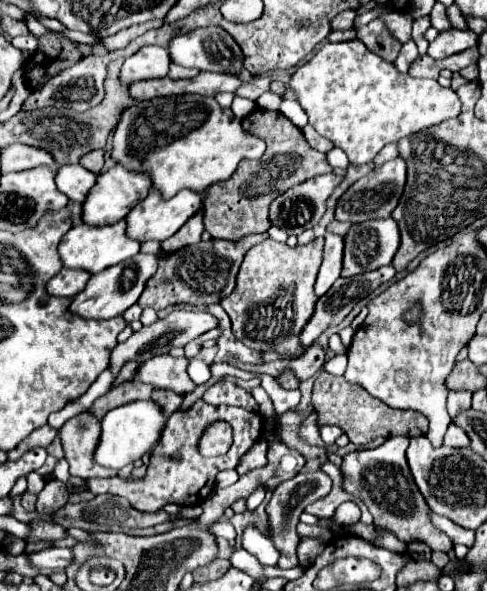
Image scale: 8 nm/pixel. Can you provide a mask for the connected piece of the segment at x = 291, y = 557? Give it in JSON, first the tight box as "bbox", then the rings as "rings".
{"bbox":[266,470,332,568],"rings":[[[322,470],[300,472],[292,480],[286,480],[286,482],[276,486],[274,496],[272,496],[266,512],[268,512],[268,522],[272,526],[270,538],[276,544],[276,548],[280,548],[280,552],[282,552],[280,562],[278,562],[280,568],[296,568],[298,566],[298,556],[296,556],[296,546],[298,546],[296,524],[300,522],[300,514],[306,508],[306,504],[310,504],[314,500],[322,500],[330,490],[332,490],[332,478],[328,474],[324,474]]]}

